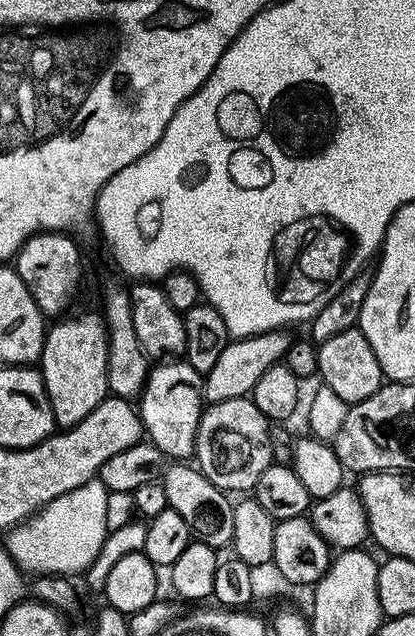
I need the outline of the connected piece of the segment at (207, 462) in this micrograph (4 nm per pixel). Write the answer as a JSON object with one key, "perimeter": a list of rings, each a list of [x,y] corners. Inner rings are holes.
{"perimeter":[[[252,397],[208,403],[202,409],[197,436],[193,440],[192,453],[197,454],[197,469],[221,491],[252,491],[257,485],[257,477],[275,462],[270,427],[270,419],[259,412]]]}

